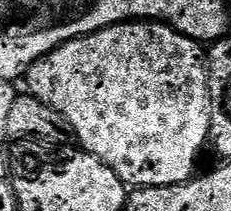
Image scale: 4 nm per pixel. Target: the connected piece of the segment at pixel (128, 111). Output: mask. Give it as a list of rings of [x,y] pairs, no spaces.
[[[123,21],[105,29],[99,29],[98,32],[91,33],[89,37],[79,37],[73,41],[67,41],[65,45],[60,45],[54,51],[46,54],[41,61],[34,62],[27,71],[27,81],[27,92],[31,96],[46,103],[46,107],[54,107],[54,111],[58,111],[58,115],[62,115],[62,119],[66,119],[66,123],[70,123],[79,148],[83,149],[85,153],[94,155],[102,163],[106,163],[106,167],[110,167],[110,171],[114,171],[114,175],[118,175],[118,179],[122,179],[125,185],[141,189],[170,187],[191,181],[197,172],[196,160],[199,159],[200,152],[209,144],[210,123],[212,122],[212,100],[208,86],[206,49],[201,42],[182,35],[177,29],[165,25],[163,21]]]

